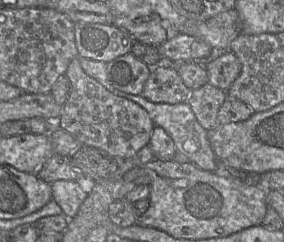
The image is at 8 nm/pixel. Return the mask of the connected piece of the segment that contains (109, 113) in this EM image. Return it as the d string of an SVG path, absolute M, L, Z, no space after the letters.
M79 57L68 65L65 76L70 82L70 92L57 126L68 131L84 145L103 149L113 157L135 157L150 142L155 124L137 103L109 92L80 66Z

